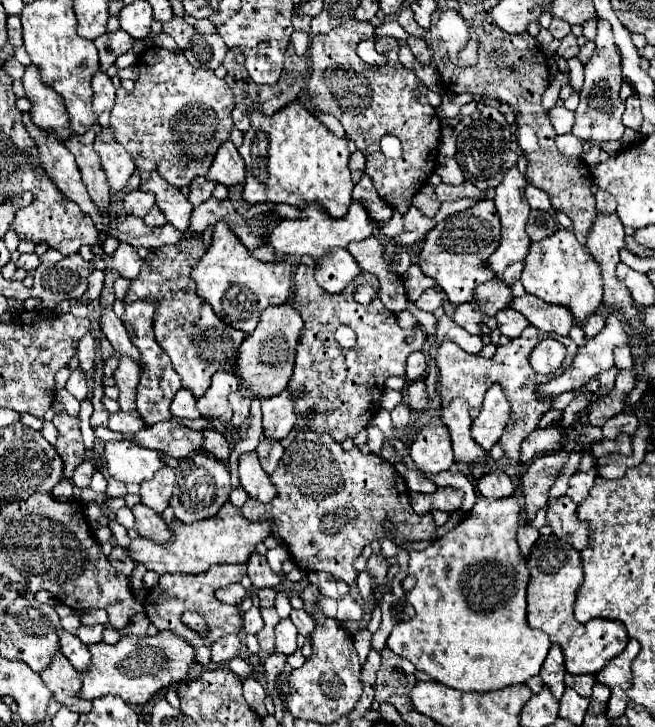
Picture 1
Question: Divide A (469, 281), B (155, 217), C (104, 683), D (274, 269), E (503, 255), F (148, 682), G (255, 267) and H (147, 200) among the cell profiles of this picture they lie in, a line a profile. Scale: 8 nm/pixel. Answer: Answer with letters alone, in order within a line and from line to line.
A
B
C F
D G
E
H

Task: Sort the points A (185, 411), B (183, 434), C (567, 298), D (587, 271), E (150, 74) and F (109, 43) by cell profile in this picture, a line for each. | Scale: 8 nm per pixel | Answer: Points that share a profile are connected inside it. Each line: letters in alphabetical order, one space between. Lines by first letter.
A
B
C D
E
F

